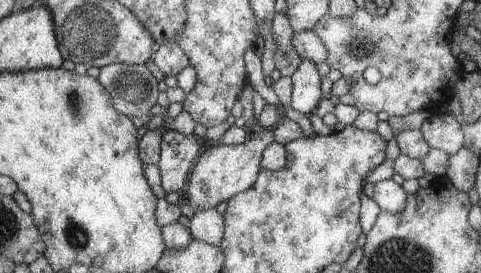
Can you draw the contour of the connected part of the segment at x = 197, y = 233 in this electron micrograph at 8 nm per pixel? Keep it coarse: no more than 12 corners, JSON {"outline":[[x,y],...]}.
{"outline":[[215,209],[195,211],[190,220],[196,240],[218,246],[225,221]]}

